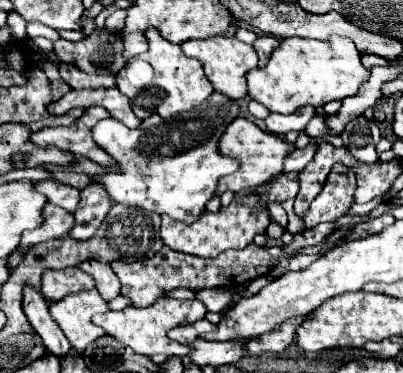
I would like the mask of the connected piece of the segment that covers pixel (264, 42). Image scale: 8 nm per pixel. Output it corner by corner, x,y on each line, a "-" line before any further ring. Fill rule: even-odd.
263,35
263,37
259,37
259,39
253,43
253,47
255,47
257,55
259,55
259,67
265,67
265,65
267,65
267,61
269,61
269,57
271,57
271,51
273,51
277,45
279,45
279,39
269,37
269,35

